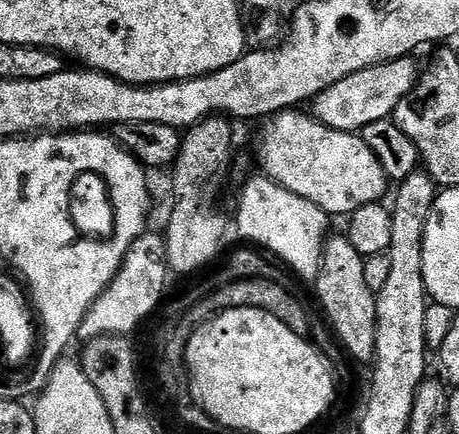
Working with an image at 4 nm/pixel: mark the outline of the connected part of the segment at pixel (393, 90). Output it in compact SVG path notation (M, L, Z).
M412 57L398 58L396 62L383 62L366 70L355 72L317 95L311 103L312 117L332 130L342 130L348 134L367 128L379 120L389 118L393 109L412 94L419 77L419 66Z

